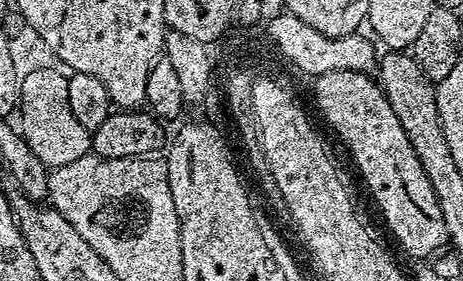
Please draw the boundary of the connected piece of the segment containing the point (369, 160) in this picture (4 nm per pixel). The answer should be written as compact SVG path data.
M332 71L313 78L314 101L322 112L322 117L338 132L340 140L346 144L366 189L372 200L378 204L386 225L398 245L410 257L433 258L447 244L444 215L440 215L440 203L436 203L436 191L432 191L432 183L428 183L428 175L424 175L424 167L420 167L420 159L416 159L416 151L412 151L412 143L408 143L408 135L404 135L404 127L400 127L400 119L396 119L396 111L382 94L382 86L373 76L356 71Z

